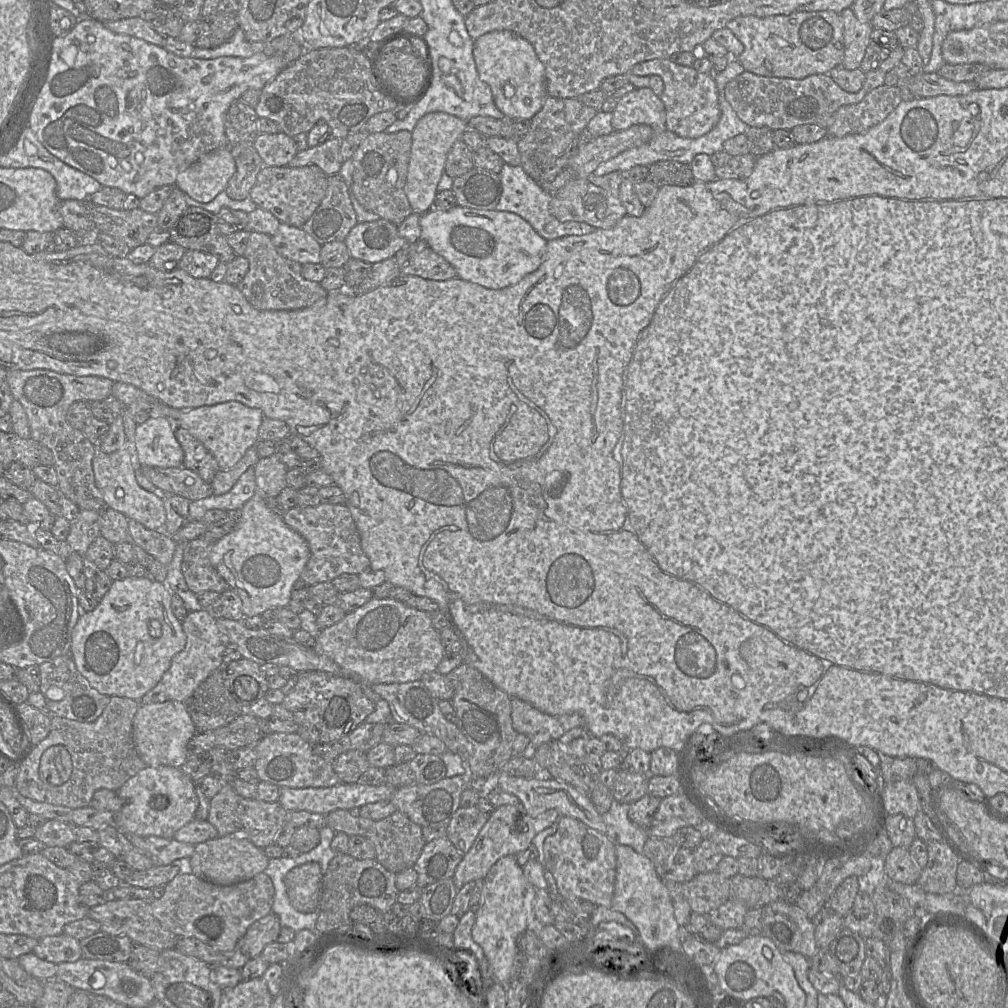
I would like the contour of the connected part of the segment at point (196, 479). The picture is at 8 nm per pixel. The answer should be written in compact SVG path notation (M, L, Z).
M140 466L142 474L165 494L182 496L189 501L201 500L213 495L211 483L184 467Z

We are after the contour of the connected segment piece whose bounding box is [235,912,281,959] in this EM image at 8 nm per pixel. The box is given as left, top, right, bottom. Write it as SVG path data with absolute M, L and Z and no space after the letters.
M273 912L257 920L238 941L235 949L246 955L249 959L260 956L265 946L275 942L280 933L279 917Z

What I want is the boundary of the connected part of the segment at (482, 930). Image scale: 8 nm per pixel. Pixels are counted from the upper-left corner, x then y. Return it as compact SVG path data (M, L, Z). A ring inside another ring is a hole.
M515 856L500 858L481 881L481 901L472 929L473 940L487 957L494 983L508 985L512 981L512 964L517 953L517 938L526 931L529 919L535 918L536 888L528 881Z

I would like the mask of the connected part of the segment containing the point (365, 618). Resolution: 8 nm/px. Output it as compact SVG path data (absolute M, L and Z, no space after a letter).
M374 597L346 613L338 623L321 630L314 650L336 663L345 677L358 680L364 694L374 703L381 697L371 689L372 685L420 680L424 673L436 671L446 655L430 613L394 599Z

